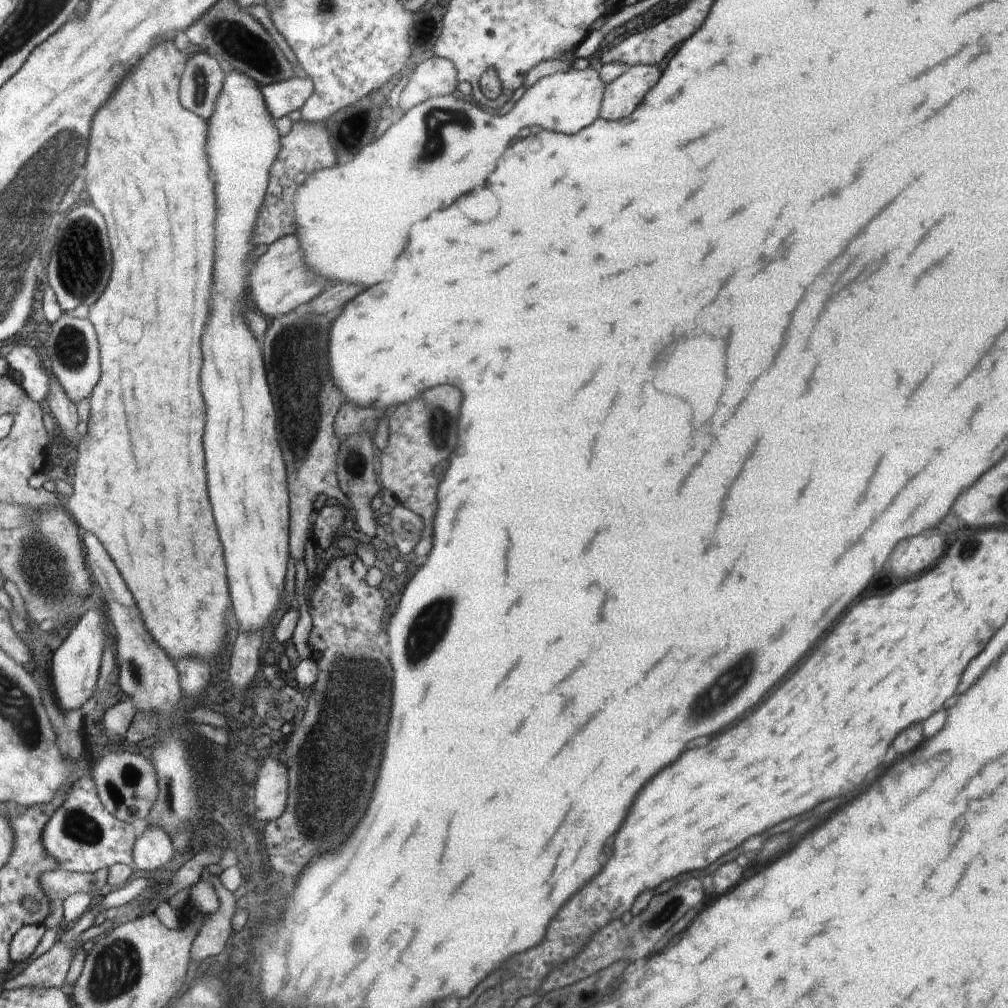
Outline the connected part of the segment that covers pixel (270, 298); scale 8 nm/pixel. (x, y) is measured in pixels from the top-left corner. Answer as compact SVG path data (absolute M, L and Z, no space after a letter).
M286 235L272 243L268 250L259 256L251 272L250 300L262 315L276 318L277 314L286 315L294 308L310 302L326 290L328 280L307 264L299 238L296 235Z

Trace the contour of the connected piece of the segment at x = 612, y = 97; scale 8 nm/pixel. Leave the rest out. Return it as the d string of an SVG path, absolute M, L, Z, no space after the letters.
M634 65L605 86L599 116L620 120L630 116L662 73L656 65Z

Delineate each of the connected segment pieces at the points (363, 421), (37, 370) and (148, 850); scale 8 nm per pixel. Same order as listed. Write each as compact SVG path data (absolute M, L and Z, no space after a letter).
M347 400L340 408L334 425L341 441L344 437L360 430L366 430L369 435L372 434L376 430L378 421L379 414L376 408L364 408Z
M28 343L28 346L22 346L22 348L12 349L8 360L10 366L20 374L19 385L27 392L27 395L35 401L45 403L51 380L33 343Z
M156 823L139 827L139 835L134 844L134 864L136 870L152 872L162 869L173 857L175 849L167 832Z

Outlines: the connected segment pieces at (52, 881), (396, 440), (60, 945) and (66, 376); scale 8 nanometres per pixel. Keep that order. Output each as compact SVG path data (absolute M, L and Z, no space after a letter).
M62 868L44 871L39 876L40 888L48 898L49 913L43 920L44 926L49 929L56 924L62 924L64 913L63 900L73 892L92 893L92 879L94 873L71 873Z
M434 386L424 392L424 396L416 396L412 404L400 404L389 415L389 438L387 446L379 452L380 455L380 486L391 490L394 498L405 509L415 512L423 520L423 531L420 540L413 550L416 554L416 568L426 560L433 540L433 520L436 512L436 496L440 478L434 476L434 467L454 452L456 448L456 428L458 428L458 408L462 402L462 394L454 386Z
M58 938L47 952L30 962L22 974L4 983L4 991L18 987L56 987L60 989L65 983L72 957L71 944Z
M63 312L56 322L47 326L47 330L49 335L44 344L49 370L57 378L66 396L76 405L81 400L89 398L100 376L98 342L94 328L88 320L80 320L70 313Z

